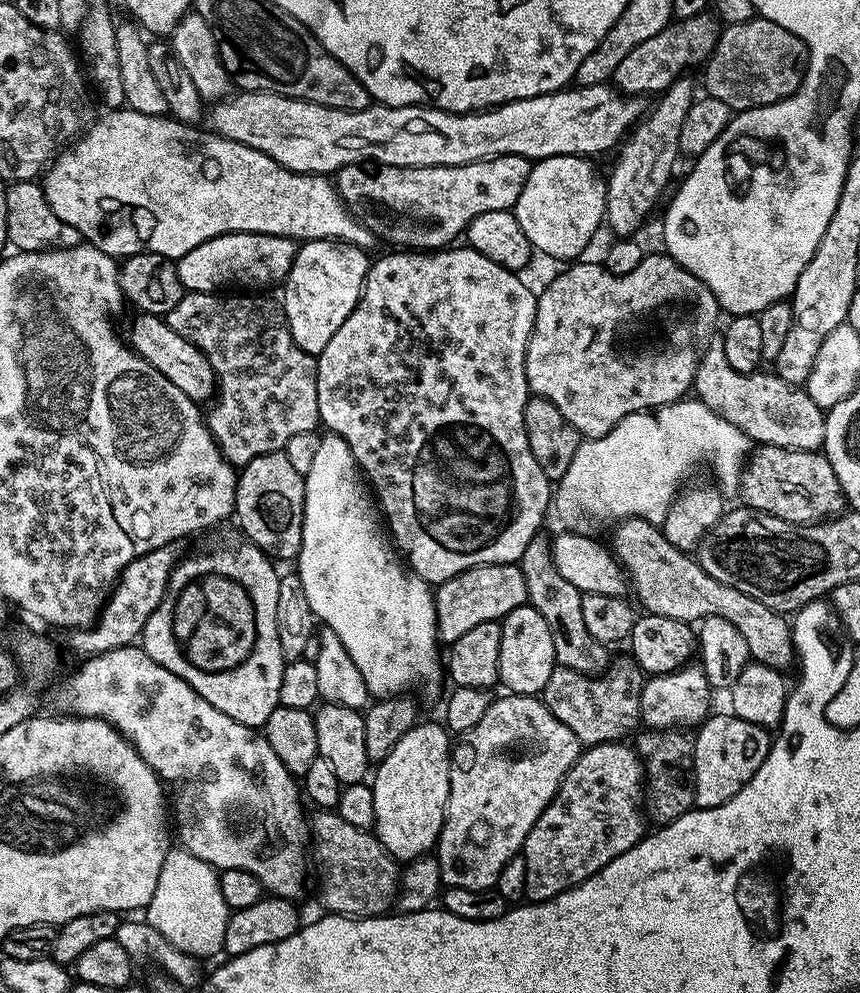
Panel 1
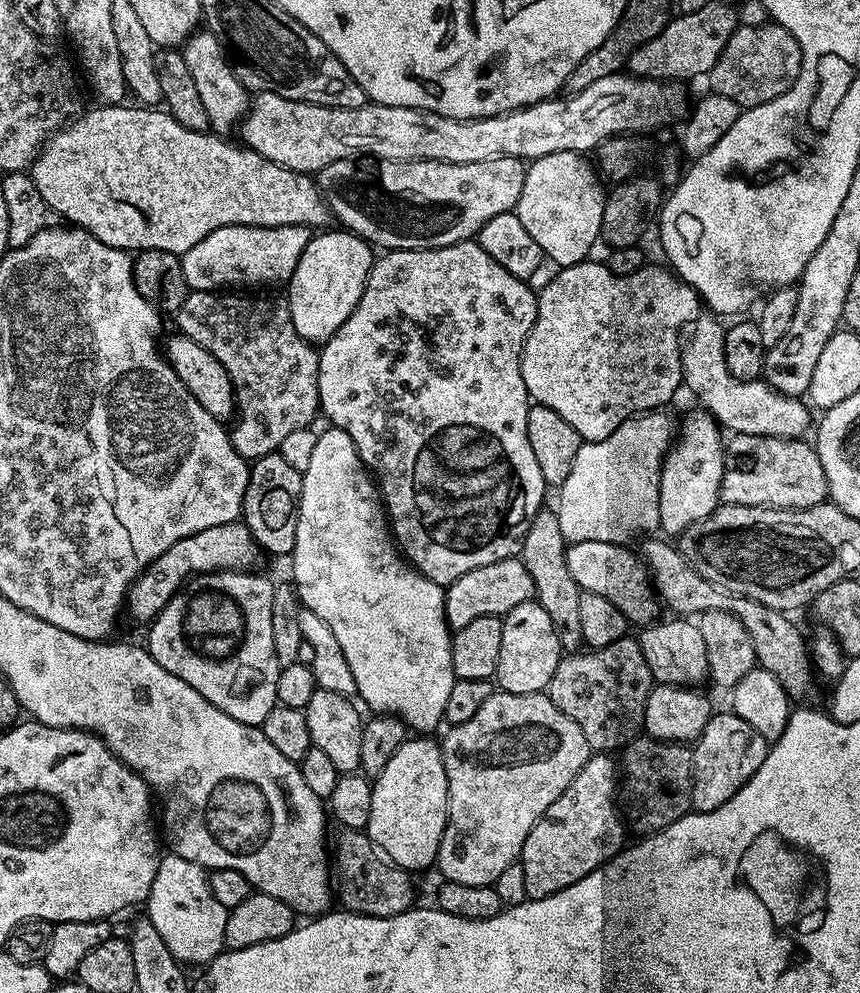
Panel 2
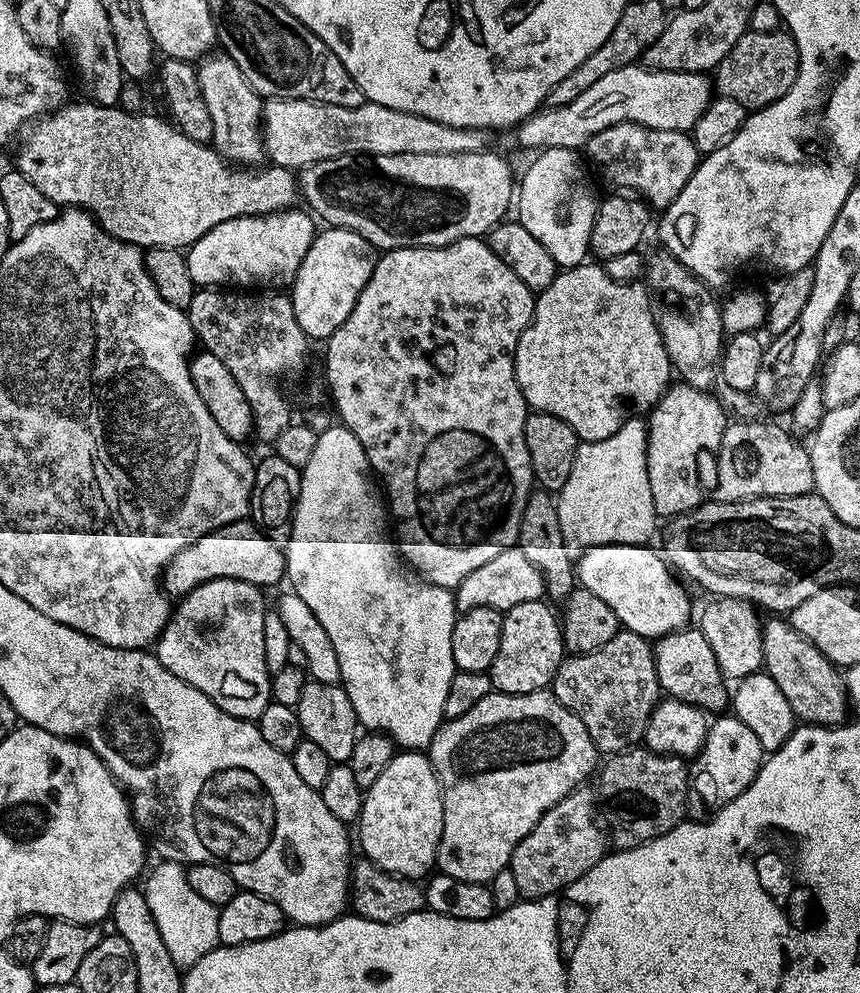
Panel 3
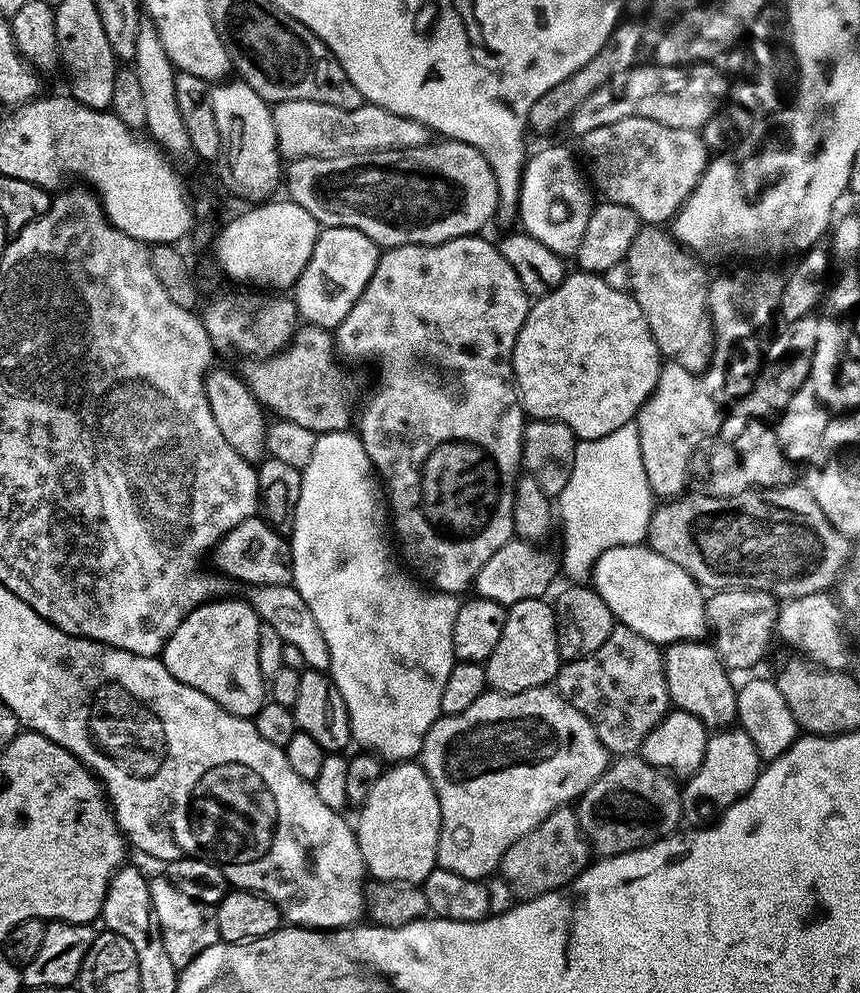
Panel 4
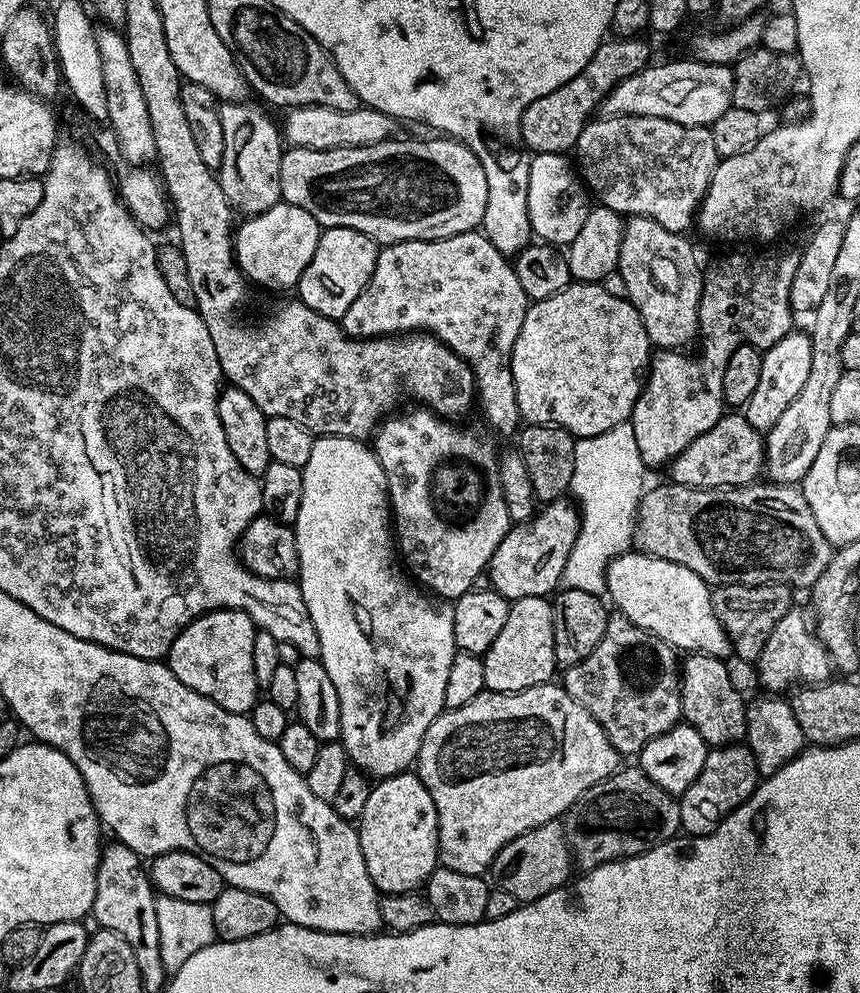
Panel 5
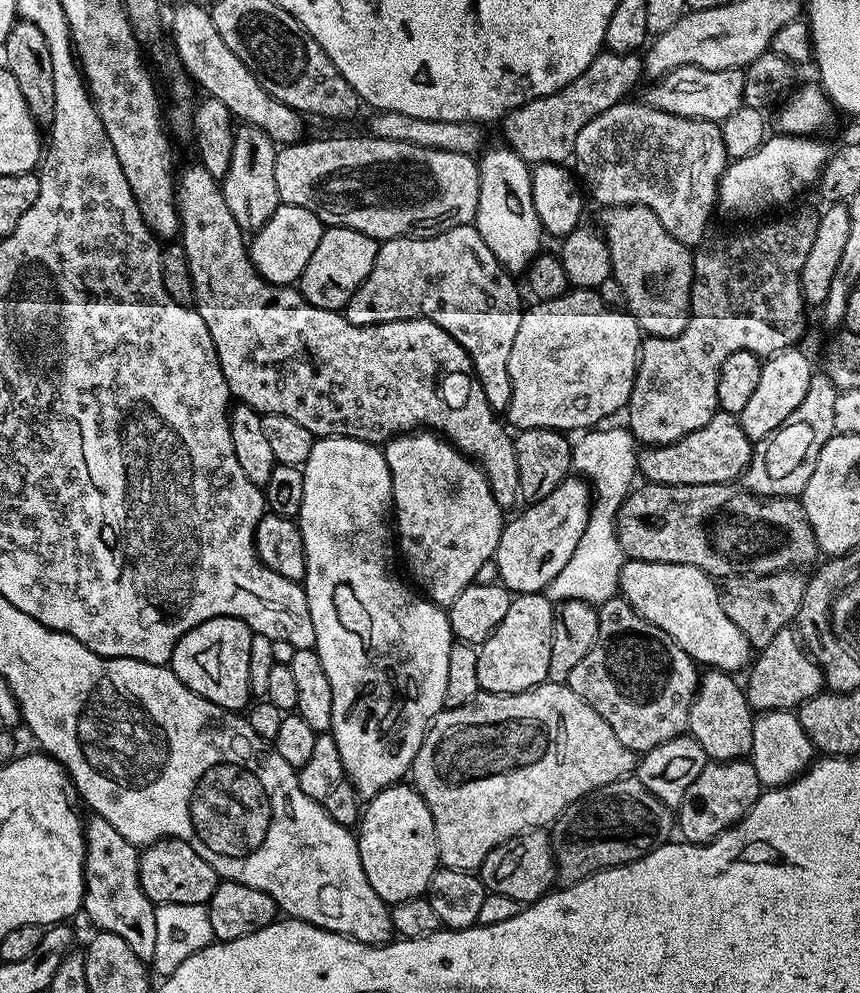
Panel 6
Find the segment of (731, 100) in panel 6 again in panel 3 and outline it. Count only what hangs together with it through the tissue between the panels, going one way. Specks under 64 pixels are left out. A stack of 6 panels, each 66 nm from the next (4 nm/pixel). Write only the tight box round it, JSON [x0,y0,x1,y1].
[514,63,714,150]

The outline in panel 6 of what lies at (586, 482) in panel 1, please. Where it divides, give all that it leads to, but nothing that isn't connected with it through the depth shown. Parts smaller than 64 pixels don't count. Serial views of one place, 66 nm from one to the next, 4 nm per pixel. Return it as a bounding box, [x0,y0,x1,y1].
[546,426,638,605]

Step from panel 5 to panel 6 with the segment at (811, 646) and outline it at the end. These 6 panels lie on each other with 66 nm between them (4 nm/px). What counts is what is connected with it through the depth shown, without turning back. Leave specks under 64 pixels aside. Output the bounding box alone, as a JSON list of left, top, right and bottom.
[747,627,825,713]

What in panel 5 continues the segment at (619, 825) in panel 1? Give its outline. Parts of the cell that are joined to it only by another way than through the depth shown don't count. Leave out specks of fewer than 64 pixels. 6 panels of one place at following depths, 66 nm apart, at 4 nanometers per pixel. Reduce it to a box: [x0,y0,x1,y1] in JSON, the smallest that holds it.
[490,820,574,902]

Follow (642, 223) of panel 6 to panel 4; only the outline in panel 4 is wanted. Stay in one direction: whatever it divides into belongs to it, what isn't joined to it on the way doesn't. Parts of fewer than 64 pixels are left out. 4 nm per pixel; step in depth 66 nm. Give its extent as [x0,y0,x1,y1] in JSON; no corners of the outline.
[626,226,716,372]

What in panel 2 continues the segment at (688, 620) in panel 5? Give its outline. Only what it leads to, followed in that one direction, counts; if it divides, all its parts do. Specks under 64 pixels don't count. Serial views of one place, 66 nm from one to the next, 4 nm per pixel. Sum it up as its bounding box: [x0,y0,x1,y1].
[566,542,658,626]

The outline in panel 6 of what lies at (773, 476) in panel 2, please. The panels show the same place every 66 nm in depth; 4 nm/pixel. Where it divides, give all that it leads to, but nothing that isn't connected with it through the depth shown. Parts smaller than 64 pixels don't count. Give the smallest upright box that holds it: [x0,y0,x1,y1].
[636,411,754,486]

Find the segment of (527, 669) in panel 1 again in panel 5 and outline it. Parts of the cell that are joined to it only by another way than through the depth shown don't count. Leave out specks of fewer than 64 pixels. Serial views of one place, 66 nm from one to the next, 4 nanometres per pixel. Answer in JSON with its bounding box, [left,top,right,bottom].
[482,596,558,692]

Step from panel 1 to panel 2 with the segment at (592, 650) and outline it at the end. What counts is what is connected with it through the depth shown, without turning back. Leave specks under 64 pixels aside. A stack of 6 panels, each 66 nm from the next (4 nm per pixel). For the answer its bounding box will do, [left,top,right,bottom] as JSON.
[518,506,584,650]

